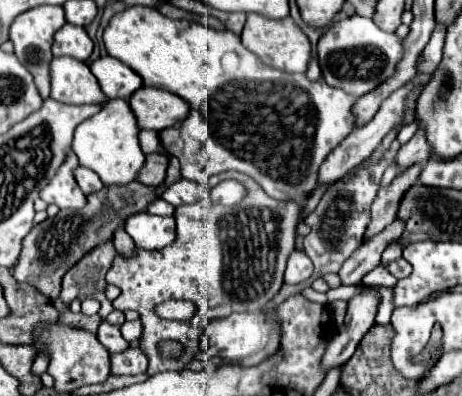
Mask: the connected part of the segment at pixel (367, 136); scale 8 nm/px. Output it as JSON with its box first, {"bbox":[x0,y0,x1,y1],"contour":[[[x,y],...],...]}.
{"bbox":[314,85,414,191],"contour":[[[410,85],[410,87],[402,87],[402,89],[398,89],[398,91],[394,91],[384,103],[382,103],[382,107],[380,107],[380,111],[374,115],[374,119],[370,121],[370,123],[366,123],[364,127],[358,127],[356,131],[352,131],[328,157],[326,157],[326,161],[320,165],[320,171],[318,171],[318,183],[316,183],[316,187],[314,187],[314,191],[316,189],[320,189],[322,185],[330,185],[330,183],[334,183],[336,179],[340,179],[346,171],[350,171],[352,167],[356,167],[356,165],[360,165],[364,159],[368,159],[374,151],[376,151],[376,147],[382,143],[382,139],[386,137],[386,133],[396,125],[396,123],[400,123],[400,117],[402,117],[402,109],[404,109],[404,97],[412,91],[412,87],[414,85]]]}

